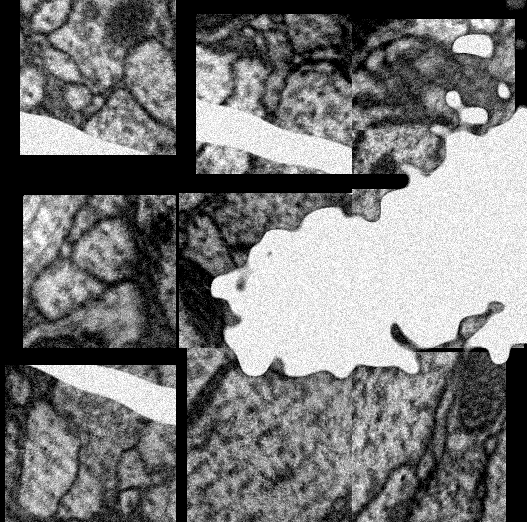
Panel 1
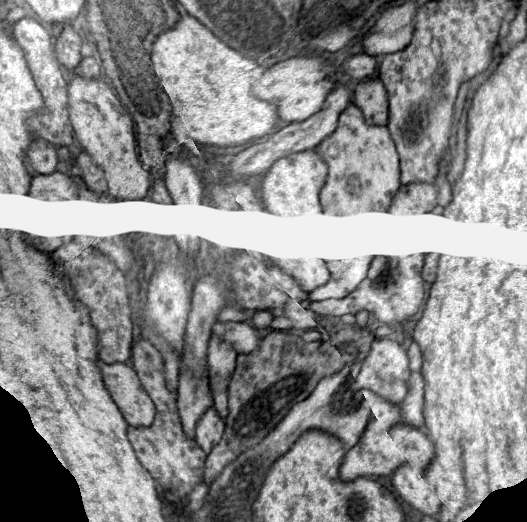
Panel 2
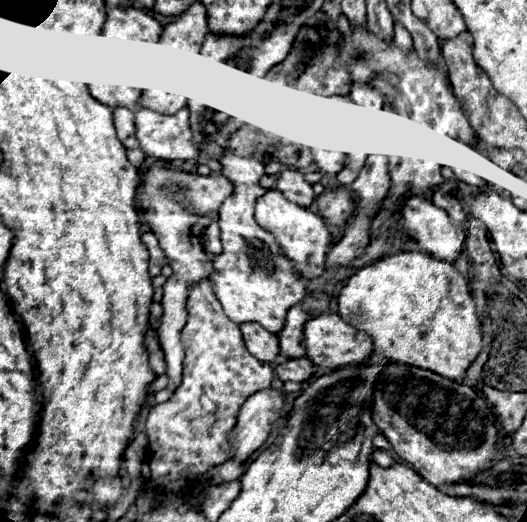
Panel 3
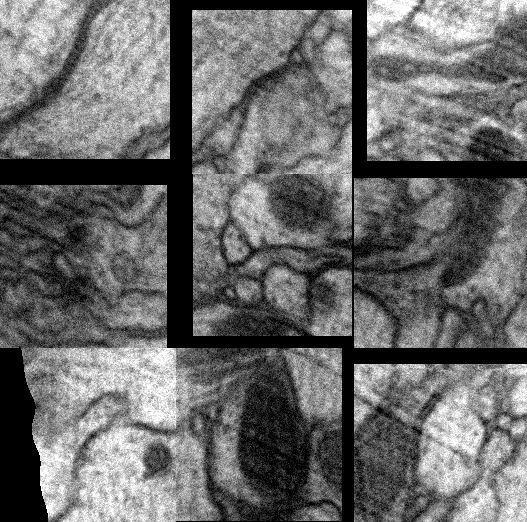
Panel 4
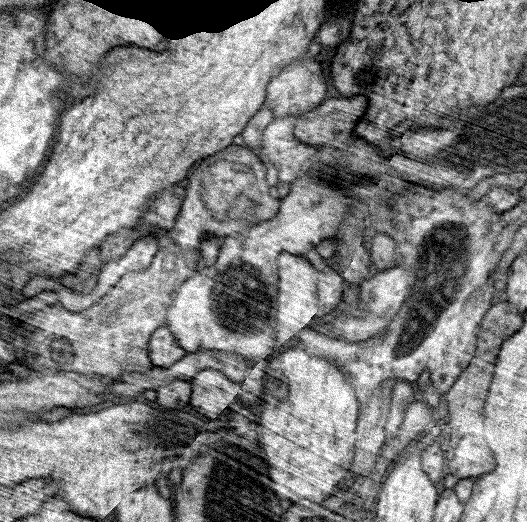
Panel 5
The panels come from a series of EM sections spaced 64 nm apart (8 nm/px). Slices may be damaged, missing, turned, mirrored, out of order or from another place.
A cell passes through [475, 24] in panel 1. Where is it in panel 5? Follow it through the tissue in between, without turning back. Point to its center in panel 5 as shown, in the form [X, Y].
[176, 395]

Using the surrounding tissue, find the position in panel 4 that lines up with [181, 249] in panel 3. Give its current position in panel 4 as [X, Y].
[245, 152]

